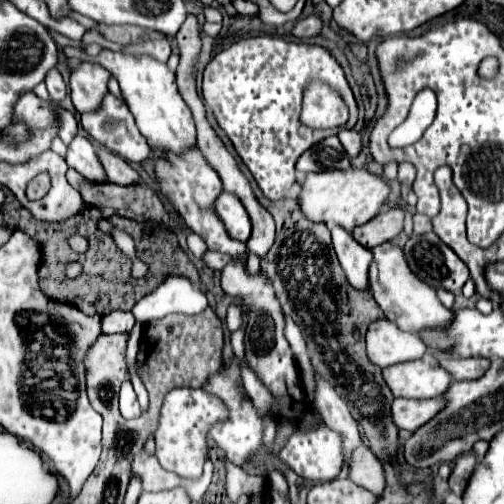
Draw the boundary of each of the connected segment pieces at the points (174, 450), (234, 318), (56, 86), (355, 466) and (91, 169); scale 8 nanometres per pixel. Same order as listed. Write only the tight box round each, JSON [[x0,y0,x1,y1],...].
[[155,388,227,479],[227,303,241,331],[45,69,67,103],[349,445,385,495],[65,135,107,181]]

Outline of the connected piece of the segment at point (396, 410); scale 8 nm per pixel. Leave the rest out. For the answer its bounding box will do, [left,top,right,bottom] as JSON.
[391,397,445,431]

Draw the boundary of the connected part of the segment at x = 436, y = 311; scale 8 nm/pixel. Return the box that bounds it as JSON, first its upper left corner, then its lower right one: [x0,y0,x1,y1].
[369,243,455,333]

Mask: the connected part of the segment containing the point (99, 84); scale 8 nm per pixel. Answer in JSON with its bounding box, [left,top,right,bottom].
[69,63,109,113]

